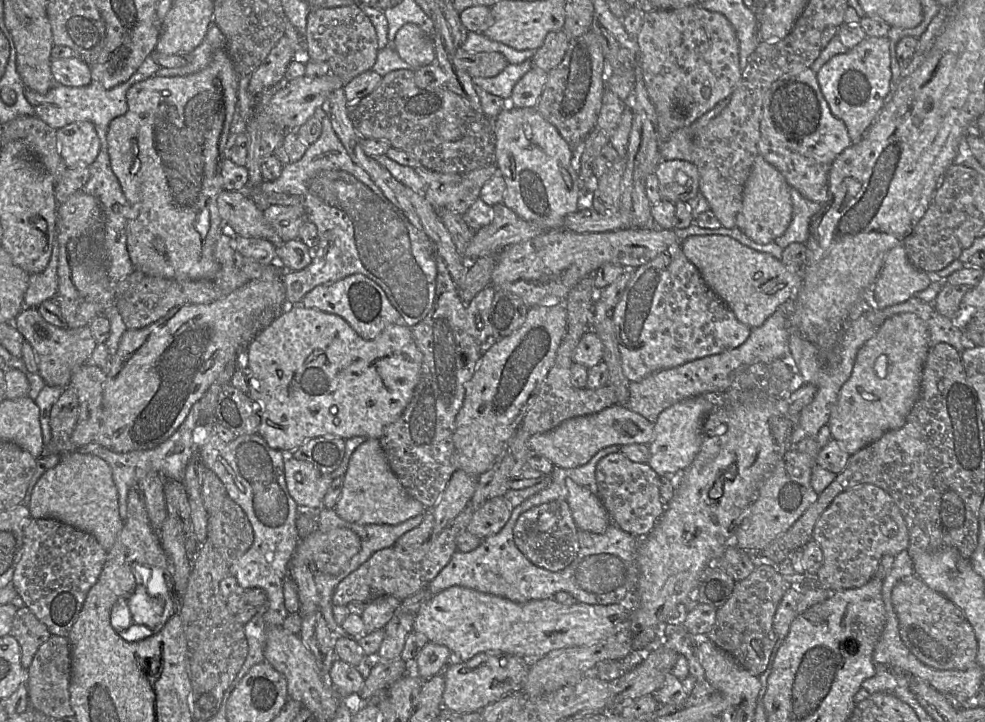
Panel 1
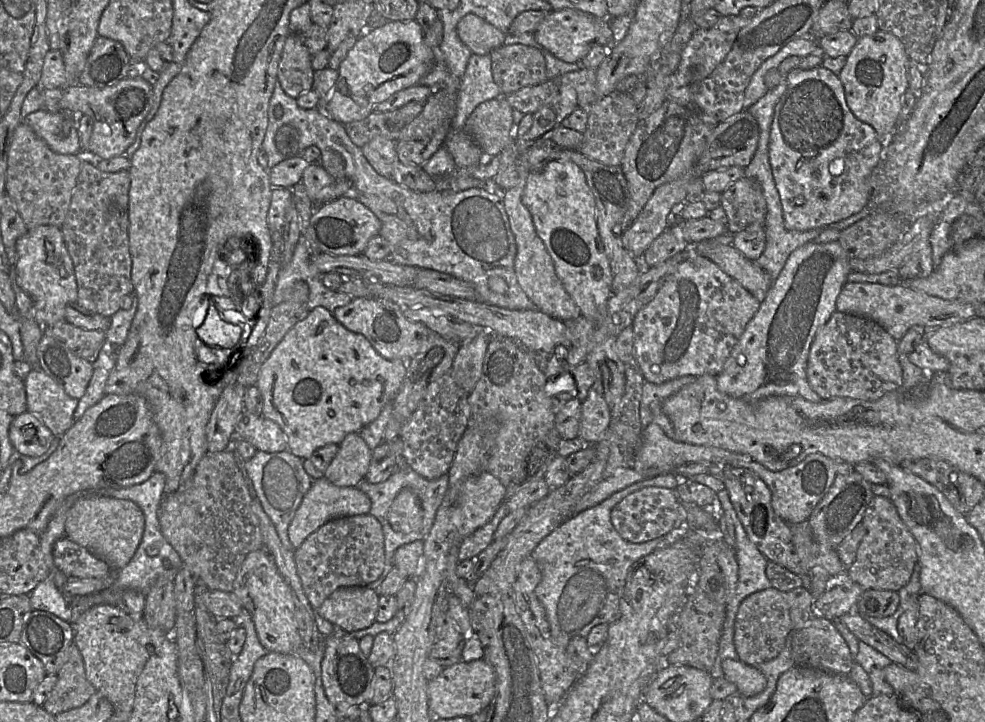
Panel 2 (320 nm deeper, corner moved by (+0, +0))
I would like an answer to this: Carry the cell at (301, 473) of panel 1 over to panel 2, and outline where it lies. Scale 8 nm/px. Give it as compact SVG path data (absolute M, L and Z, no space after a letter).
M359 432L348 434L324 477L339 487L356 487L366 477L372 452Z

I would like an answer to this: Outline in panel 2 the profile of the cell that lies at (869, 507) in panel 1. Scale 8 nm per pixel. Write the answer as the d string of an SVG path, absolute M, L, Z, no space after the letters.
M875 495L870 501L861 524L866 534L858 547L854 562L846 569L846 575L863 590L890 590L898 592L910 580L918 562L916 543L901 520L893 502Z

